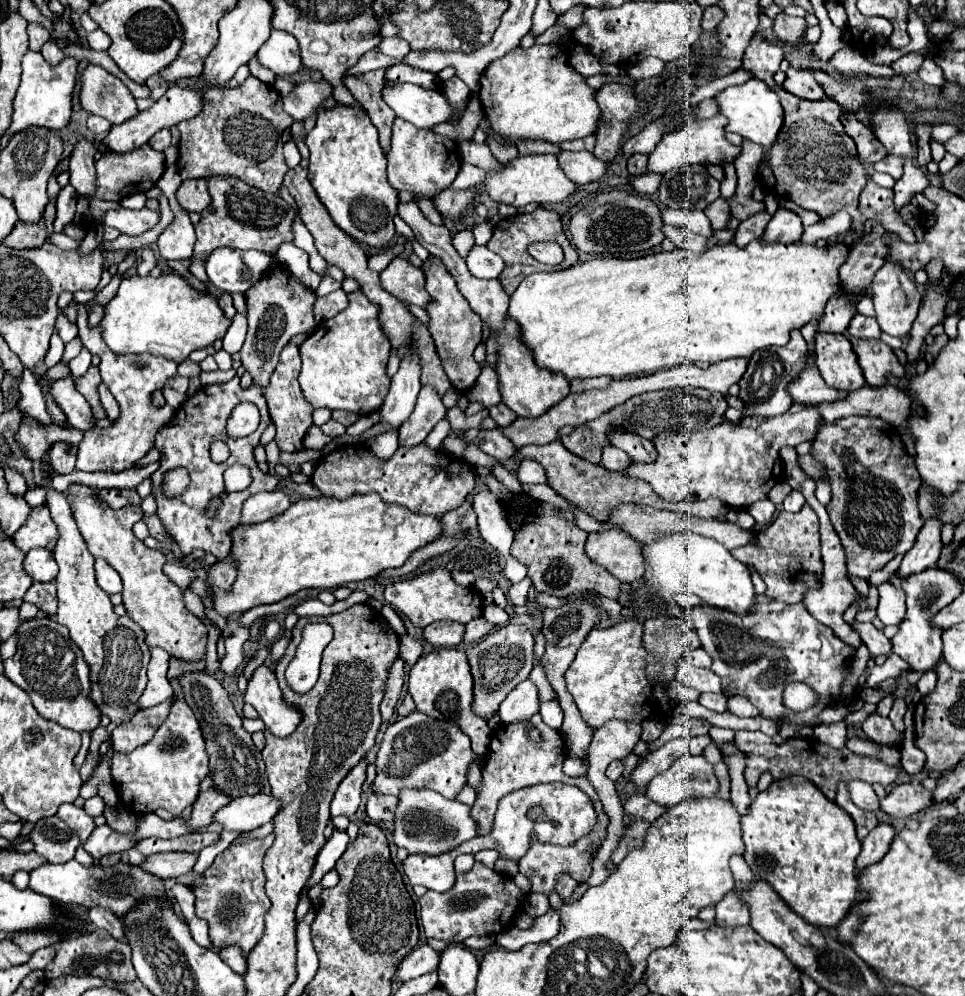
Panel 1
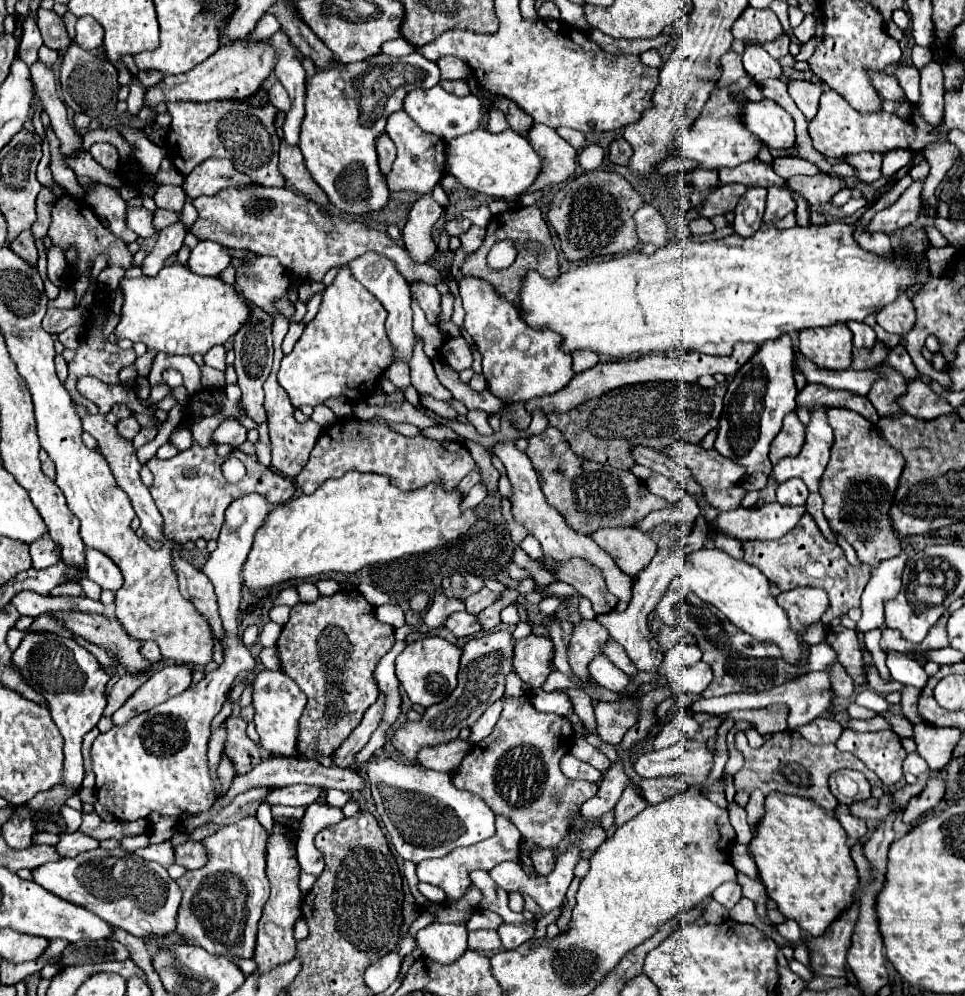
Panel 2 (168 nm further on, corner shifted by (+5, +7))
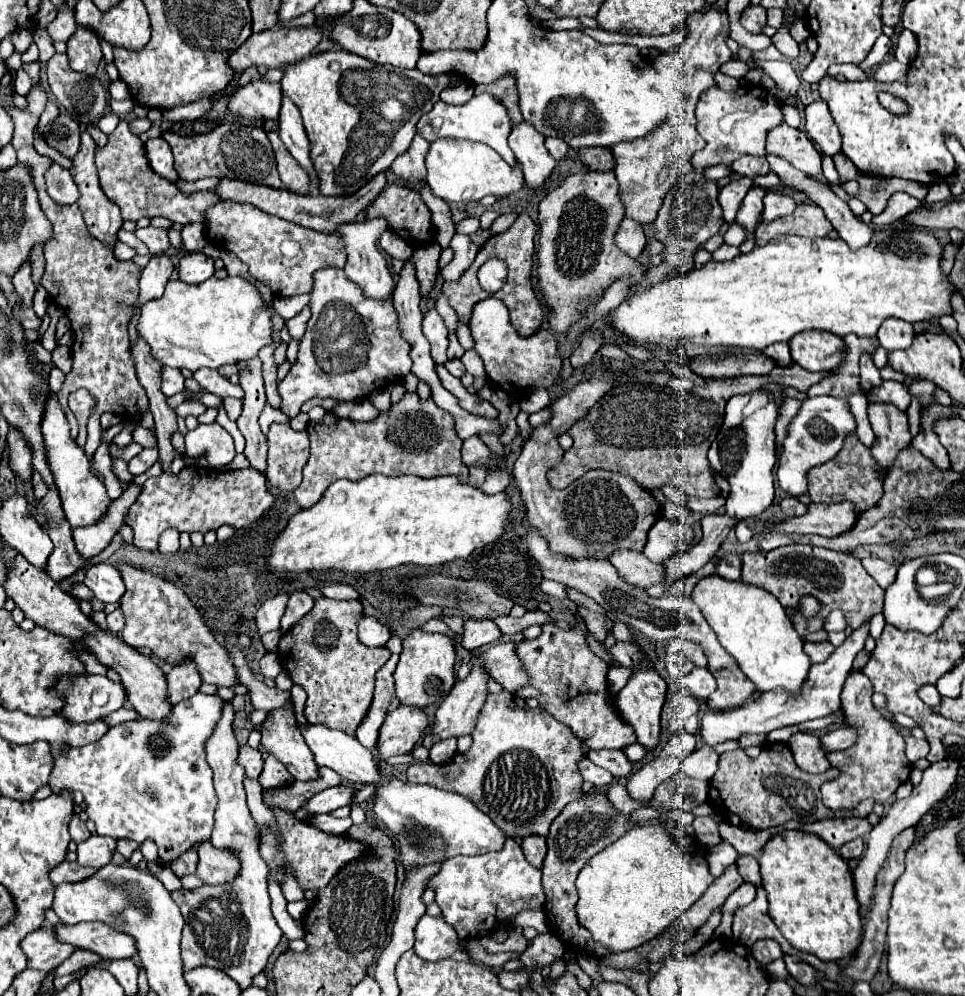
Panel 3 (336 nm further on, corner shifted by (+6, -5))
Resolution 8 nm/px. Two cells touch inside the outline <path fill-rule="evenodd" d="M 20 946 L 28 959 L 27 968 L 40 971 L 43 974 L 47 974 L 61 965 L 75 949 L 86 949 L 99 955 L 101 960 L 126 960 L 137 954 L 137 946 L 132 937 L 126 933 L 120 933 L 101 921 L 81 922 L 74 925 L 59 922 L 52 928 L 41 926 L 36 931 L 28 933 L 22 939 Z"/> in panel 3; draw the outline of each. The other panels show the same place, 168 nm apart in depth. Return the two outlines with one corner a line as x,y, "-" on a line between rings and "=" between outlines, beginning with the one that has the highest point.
101,921
74,925
59,922
51,929
57,941
73,945
75,949
86,949
99,955
101,960
126,960
137,954
132,937
=
41,926
21,941
21,949
28,959
27,968
49,973
61,965
75,951
73,945
57,941
53,929

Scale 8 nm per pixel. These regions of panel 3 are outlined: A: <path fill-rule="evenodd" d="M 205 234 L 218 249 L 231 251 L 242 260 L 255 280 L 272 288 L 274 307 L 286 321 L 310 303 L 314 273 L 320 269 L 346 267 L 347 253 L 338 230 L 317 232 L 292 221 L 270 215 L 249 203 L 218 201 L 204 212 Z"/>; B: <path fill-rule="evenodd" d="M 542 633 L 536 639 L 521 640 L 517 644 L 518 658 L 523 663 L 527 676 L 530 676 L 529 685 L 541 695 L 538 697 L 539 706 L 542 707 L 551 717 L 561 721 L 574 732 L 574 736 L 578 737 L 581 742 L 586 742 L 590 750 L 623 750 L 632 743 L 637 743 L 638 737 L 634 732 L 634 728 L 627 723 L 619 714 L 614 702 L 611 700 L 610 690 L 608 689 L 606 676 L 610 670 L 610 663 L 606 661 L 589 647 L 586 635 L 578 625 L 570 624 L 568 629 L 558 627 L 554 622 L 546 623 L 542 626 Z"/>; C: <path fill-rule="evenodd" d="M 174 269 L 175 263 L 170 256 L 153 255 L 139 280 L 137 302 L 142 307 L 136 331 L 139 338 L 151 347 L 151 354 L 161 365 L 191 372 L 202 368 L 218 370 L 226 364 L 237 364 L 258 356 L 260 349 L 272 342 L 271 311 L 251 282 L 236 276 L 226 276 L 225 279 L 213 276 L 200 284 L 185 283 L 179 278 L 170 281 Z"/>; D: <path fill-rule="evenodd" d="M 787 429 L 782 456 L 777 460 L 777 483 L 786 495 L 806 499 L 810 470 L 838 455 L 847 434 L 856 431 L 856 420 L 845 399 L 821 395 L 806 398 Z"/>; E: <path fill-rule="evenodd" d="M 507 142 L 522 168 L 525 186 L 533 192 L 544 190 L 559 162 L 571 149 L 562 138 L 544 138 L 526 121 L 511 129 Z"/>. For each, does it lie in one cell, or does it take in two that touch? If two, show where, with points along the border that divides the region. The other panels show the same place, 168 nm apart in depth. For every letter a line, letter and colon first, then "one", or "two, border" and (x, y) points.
A: two, border (310, 294), (304, 292), (290, 296), (275, 295)
B: one
C: two, border (168, 279), (160, 296), (146, 300), (141, 304)
D: one
E: two, border (545, 138), (545, 148), (558, 162)

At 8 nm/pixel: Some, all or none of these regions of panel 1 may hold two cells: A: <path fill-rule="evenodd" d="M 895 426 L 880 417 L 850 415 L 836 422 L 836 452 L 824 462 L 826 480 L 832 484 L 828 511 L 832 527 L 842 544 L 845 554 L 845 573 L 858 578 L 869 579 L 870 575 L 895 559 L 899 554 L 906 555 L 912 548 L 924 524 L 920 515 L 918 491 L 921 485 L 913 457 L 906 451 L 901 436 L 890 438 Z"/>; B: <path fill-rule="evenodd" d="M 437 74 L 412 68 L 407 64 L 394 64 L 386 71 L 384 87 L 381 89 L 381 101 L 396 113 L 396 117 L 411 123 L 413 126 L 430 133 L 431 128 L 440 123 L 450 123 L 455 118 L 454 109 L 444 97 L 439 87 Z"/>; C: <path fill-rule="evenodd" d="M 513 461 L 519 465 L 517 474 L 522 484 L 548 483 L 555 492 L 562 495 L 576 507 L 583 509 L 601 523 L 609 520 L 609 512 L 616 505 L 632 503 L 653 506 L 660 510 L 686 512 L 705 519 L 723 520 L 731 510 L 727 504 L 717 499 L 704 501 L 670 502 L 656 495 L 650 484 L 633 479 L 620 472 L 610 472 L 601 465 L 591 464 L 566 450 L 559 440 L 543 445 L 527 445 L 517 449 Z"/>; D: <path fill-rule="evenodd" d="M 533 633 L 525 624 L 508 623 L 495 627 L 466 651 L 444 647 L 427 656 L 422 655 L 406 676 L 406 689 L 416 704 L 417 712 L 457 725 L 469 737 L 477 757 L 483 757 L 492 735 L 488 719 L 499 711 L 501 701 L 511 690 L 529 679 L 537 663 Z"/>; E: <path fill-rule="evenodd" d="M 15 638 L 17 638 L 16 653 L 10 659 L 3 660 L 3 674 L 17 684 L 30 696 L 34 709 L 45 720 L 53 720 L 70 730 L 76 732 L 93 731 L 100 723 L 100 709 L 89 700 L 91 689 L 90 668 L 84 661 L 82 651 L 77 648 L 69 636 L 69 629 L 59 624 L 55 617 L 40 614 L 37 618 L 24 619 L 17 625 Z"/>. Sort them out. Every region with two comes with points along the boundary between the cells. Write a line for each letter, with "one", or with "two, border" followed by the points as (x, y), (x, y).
A: one
B: two, border (385, 81), (418, 83), (438, 89)
C: two, border (518, 464), (524, 459), (536, 461), (543, 468), (548, 482)
D: two, border (466, 651), (465, 656), (473, 680), (472, 706), (481, 716), (487, 719)
E: one

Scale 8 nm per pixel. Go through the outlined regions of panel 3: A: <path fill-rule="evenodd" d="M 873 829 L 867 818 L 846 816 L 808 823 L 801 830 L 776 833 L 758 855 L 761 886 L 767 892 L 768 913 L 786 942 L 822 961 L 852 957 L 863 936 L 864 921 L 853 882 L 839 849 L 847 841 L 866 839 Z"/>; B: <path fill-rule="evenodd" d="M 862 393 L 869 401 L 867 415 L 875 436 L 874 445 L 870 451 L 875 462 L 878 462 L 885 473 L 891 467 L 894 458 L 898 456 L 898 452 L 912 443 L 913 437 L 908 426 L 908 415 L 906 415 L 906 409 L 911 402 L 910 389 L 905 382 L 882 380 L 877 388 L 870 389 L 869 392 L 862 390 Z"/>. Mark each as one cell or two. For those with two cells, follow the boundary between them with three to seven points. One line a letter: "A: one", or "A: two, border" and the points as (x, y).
A: two, border (801, 830), (817, 834), (838, 851)
B: two, border (869, 404), (871, 402), (889, 402), (905, 412)

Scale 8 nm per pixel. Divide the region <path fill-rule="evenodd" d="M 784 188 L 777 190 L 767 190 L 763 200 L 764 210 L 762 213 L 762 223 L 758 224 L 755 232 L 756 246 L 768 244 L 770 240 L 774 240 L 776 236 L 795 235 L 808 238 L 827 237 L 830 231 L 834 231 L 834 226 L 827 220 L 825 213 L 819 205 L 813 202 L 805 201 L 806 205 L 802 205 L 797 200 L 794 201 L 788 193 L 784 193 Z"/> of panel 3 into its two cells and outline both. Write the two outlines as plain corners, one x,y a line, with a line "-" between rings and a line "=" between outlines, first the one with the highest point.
786,189
767,190
763,200
764,210
761,217
764,223
787,217
796,210
798,201
794,201
788,193
784,193
784,190
=
805,201
806,205
798,202
794,213
770,221
760,223
755,232
756,246
768,244
776,236
795,235
808,238
827,237
834,226
827,220
825,213
819,205

